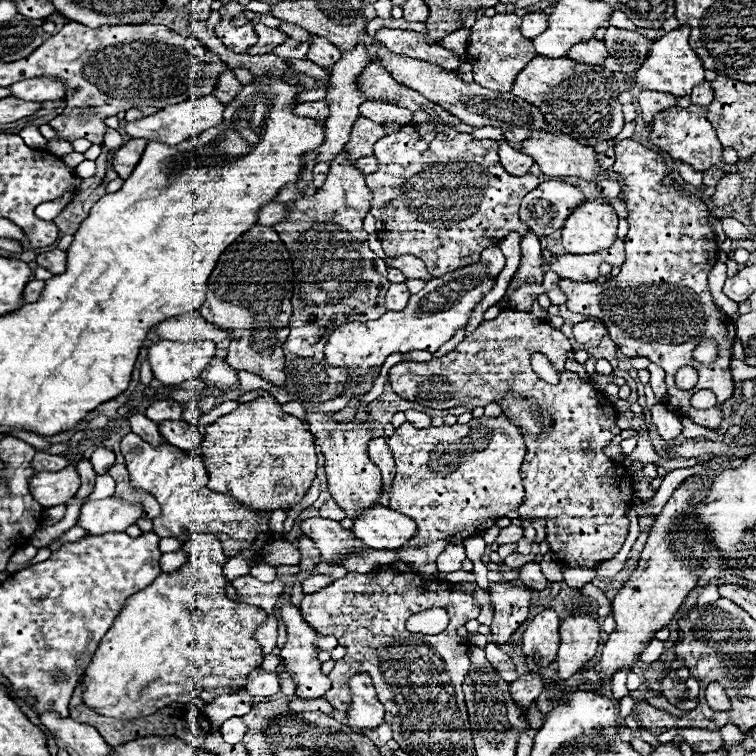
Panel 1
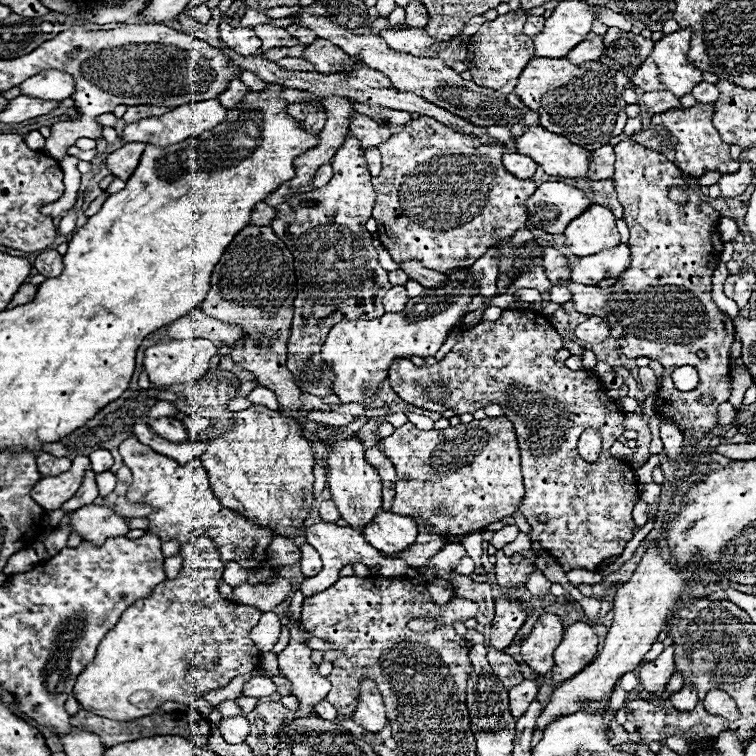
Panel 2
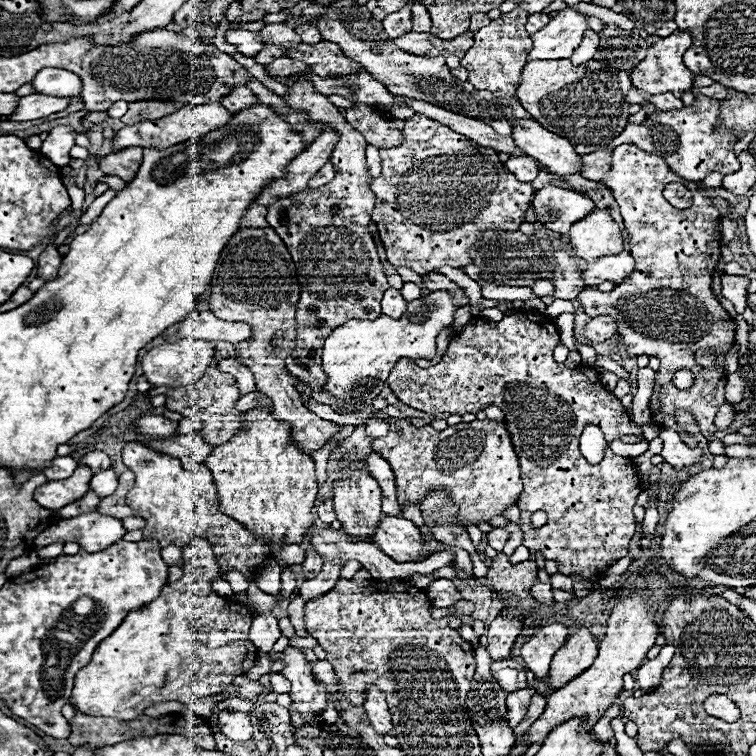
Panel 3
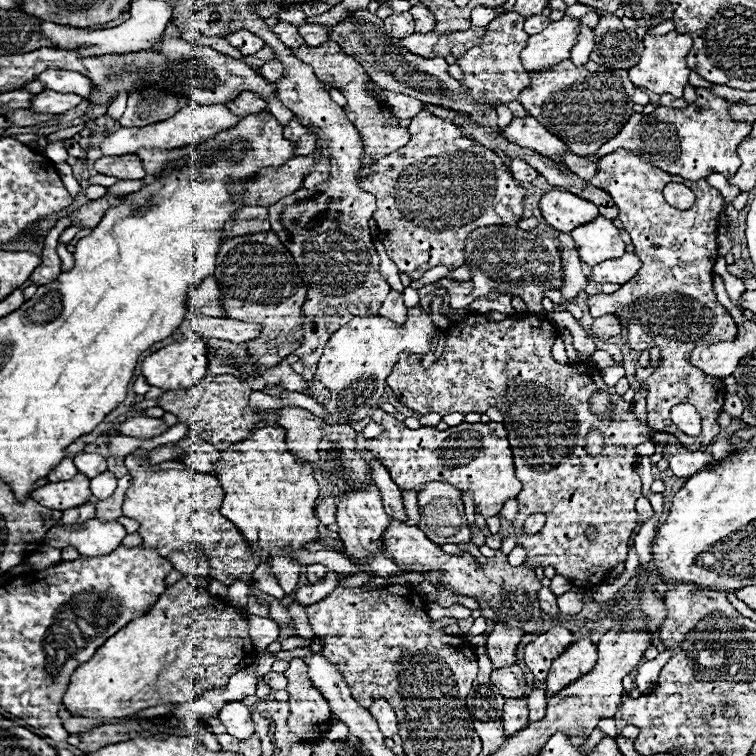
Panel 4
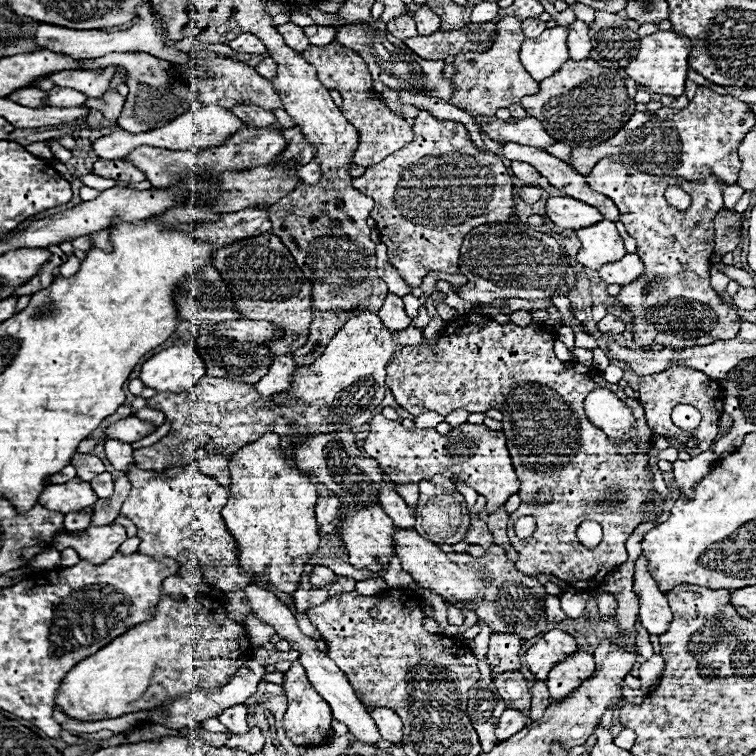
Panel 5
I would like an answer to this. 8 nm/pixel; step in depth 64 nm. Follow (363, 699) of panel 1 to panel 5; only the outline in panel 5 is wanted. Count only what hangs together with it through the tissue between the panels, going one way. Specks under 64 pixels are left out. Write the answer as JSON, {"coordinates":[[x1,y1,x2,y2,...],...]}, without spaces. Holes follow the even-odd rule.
{"coordinates":[[374,708,370,712,370,716,374,718,376,726,380,728,382,740,388,740,392,744,402,742,402,720,390,708]]}

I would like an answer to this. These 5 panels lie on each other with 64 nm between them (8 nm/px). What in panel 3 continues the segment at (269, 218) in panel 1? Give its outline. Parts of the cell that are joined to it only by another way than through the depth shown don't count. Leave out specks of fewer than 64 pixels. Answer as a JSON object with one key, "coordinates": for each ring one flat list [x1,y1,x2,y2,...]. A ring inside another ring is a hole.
{"coordinates":[[250,204,248,210,246,210,246,214,242,216,242,222,240,222,240,228,238,230,244,230,244,228,266,228,268,226,266,212,268,212,266,206]]}

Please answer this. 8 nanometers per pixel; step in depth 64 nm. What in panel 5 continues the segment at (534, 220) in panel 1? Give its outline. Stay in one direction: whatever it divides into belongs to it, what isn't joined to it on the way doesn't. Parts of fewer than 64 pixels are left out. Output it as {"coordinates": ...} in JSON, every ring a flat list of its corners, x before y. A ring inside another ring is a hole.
{"coordinates":[[558,196,546,200,546,216,562,228,574,228,574,230,582,226,594,226,596,222,604,220,604,216,594,206,588,206,570,196]]}

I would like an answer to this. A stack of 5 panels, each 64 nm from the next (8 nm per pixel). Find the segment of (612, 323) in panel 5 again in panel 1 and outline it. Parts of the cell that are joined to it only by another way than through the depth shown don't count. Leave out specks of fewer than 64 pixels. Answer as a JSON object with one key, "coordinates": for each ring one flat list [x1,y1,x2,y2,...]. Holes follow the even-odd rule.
{"coordinates":[[584,320,584,322,574,324,572,334,574,334,576,342,592,348,592,346,598,346,600,340,604,338,606,326,600,320]]}

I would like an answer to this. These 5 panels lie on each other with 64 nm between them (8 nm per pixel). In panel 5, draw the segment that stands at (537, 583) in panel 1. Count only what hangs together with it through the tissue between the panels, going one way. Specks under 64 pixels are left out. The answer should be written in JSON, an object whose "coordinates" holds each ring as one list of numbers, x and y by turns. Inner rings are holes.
{"coordinates":[[546,596,546,614,548,614,548,622,562,622,566,620,566,614,560,608,560,600,556,596]]}

